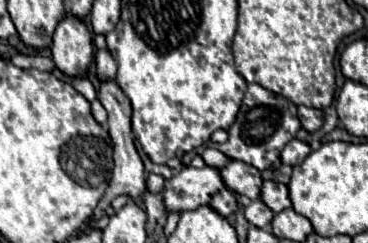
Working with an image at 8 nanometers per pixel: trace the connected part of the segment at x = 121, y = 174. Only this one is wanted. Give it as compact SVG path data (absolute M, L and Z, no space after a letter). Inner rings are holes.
M101 82L99 86L99 94L97 94L99 102L103 104L103 108L107 110L109 114L109 136L111 136L111 142L113 142L113 174L111 174L111 182L105 190L105 194L100 200L95 212L93 212L93 218L99 218L103 216L108 206L111 205L114 198L117 196L131 196L133 200L139 200L145 196L147 192L147 184L145 184L145 168L143 168L143 162L141 162L141 156L135 148L135 140L133 140L133 130L131 130L131 102L127 100L127 96L123 94L123 90L115 84L115 82Z

